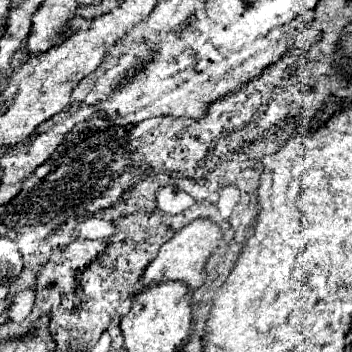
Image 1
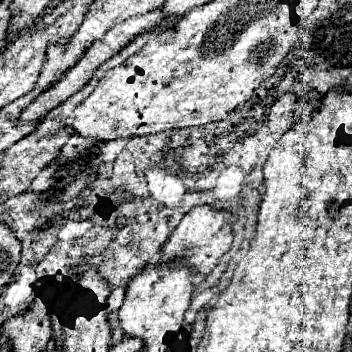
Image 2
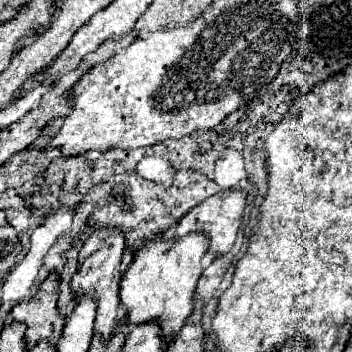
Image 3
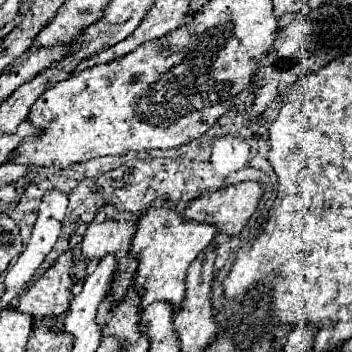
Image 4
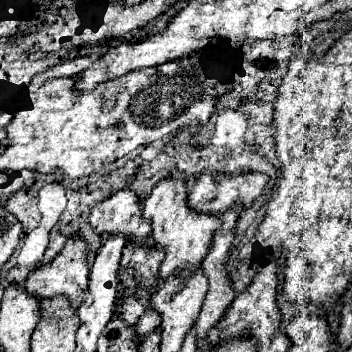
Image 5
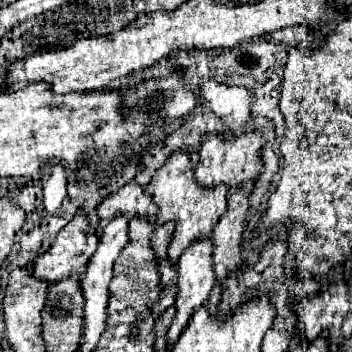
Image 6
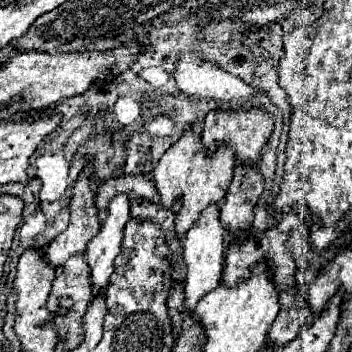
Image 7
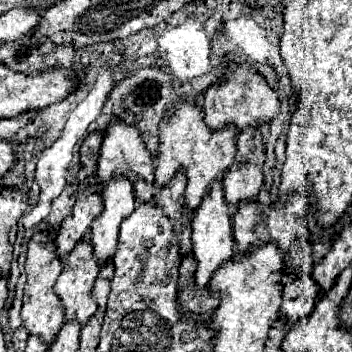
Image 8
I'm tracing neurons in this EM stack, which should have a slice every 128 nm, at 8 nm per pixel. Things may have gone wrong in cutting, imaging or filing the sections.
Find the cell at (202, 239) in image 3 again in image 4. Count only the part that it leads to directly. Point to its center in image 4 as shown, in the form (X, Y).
(164, 244)

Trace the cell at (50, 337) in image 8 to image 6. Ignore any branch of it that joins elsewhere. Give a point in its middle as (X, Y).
(25, 298)

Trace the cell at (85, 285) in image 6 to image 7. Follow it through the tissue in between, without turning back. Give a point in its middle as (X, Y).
(101, 252)

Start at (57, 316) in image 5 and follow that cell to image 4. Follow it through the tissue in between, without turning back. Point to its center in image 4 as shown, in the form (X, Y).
(47, 350)

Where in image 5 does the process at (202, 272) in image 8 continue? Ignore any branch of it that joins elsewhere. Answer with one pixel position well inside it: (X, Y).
(178, 305)

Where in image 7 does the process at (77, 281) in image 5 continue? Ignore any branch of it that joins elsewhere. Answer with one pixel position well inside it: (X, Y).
(84, 226)

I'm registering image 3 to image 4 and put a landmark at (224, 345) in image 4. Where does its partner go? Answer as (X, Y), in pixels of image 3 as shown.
(224, 345)

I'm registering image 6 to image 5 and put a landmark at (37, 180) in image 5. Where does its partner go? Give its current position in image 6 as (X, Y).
(37, 180)

